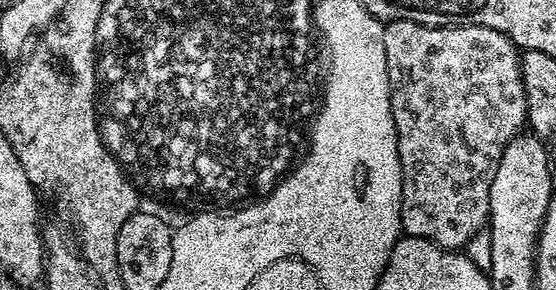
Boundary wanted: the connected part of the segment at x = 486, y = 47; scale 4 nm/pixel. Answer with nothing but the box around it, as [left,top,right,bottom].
[383,19,527,248]

